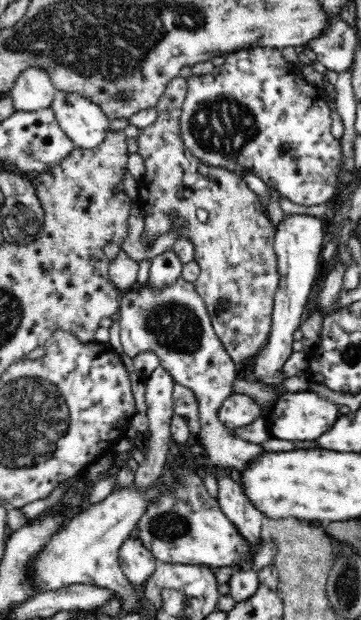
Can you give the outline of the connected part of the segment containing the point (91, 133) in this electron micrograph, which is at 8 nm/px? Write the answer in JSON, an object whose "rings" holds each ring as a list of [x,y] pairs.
{"rings":[[[57,90],[51,106],[60,128],[72,139],[75,147],[97,147],[108,134],[110,120],[88,98],[74,92]]]}

